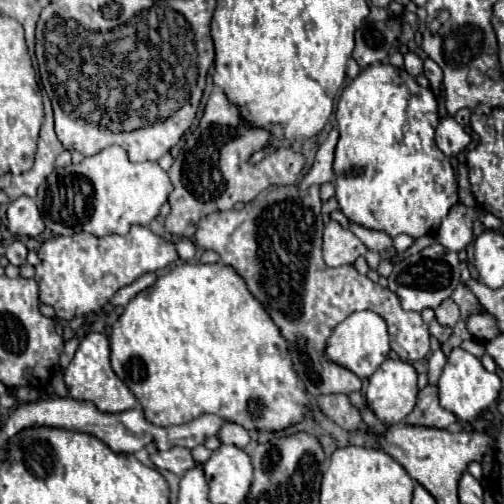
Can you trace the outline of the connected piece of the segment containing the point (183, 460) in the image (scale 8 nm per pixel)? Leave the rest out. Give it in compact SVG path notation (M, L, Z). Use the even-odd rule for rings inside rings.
M173 446L171 450L167 452L157 452L153 456L149 456L151 462L157 466L157 468L163 468L163 470L169 470L177 476L183 476L187 470L195 468L197 462L191 454L191 450L187 448L181 448L181 446Z

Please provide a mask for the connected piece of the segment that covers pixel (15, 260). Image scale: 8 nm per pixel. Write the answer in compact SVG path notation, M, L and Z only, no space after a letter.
M15 240L9 248L7 248L7 260L15 266L23 266L25 264L25 258L27 258L27 248L21 240Z

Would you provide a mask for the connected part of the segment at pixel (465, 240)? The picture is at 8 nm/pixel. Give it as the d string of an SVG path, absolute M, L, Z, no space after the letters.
M455 204L439 226L437 242L443 244L445 248L453 250L453 252L465 250L467 244L473 240L473 230L471 228L473 228L475 216L477 216L475 208Z

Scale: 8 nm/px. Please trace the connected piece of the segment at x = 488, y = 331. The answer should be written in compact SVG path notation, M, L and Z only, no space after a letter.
M477 314L477 316L469 316L469 322L467 322L467 328L469 332L481 340L483 344L493 340L495 336L499 336L499 328L497 328L497 322L491 314Z

